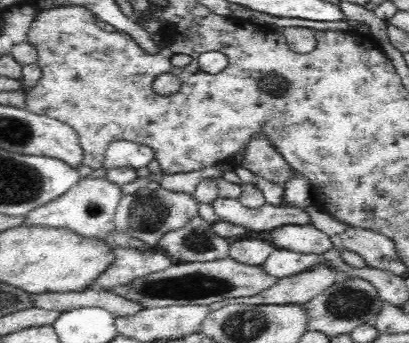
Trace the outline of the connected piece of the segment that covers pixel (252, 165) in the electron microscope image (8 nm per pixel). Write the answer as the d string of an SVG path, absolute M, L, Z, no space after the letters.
M260 132L255 134L246 145L243 164L253 174L283 186L294 176L294 169L281 156L267 136Z

